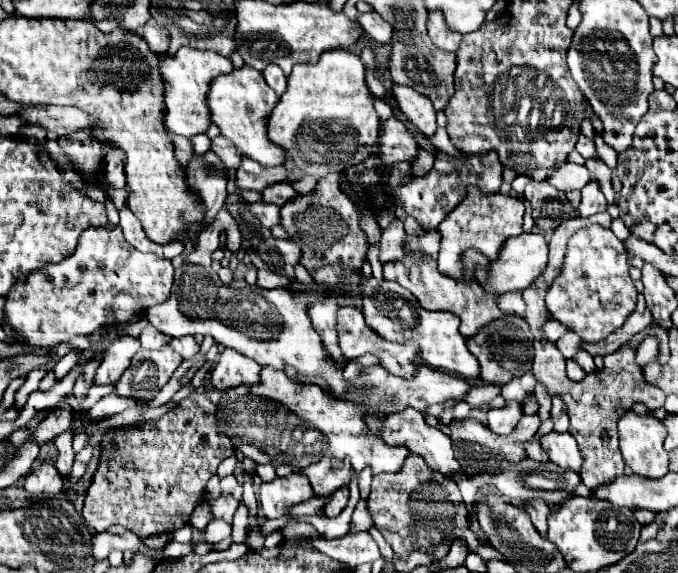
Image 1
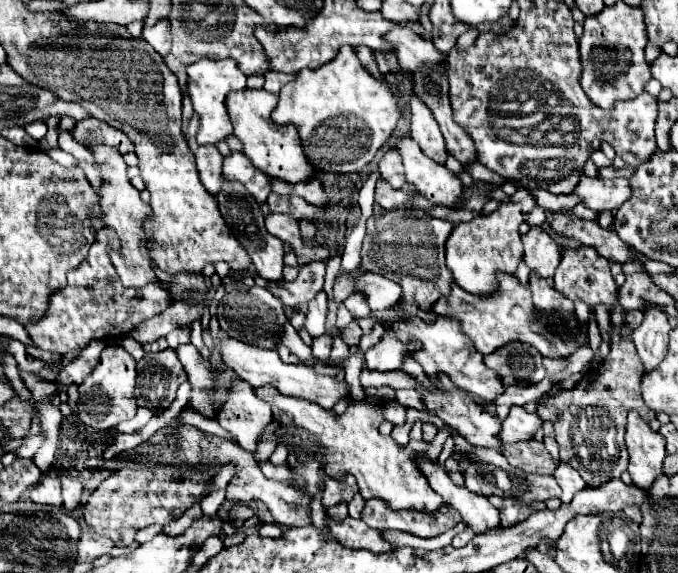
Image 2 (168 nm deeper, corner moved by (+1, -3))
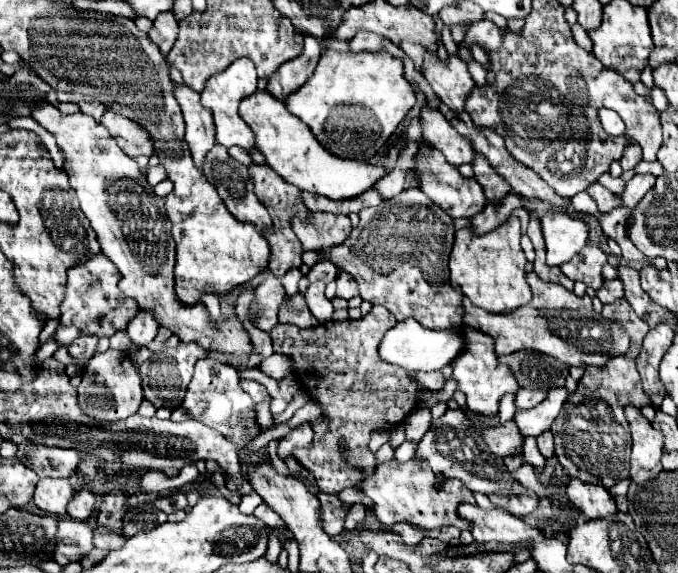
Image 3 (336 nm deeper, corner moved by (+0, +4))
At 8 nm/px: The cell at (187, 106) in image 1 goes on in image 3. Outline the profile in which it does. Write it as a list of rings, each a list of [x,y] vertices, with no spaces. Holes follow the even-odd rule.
[[[241,57],[235,63],[231,63],[223,73],[211,77],[201,93],[201,101],[207,109],[213,113],[213,123],[215,123],[215,141],[223,147],[241,147],[245,153],[251,153],[255,149],[255,133],[249,129],[249,125],[241,119],[239,115],[239,103],[241,99],[253,95],[257,91],[257,73],[251,63],[251,59]]]

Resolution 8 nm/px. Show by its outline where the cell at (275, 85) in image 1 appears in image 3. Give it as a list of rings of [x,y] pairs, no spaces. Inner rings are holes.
[[[301,32],[304,41],[303,53],[291,61],[287,61],[283,67],[277,69],[277,73],[273,77],[269,77],[269,85],[267,91],[281,103],[285,103],[285,99],[297,91],[299,87],[303,87],[303,83],[307,83],[307,79],[313,75],[319,57],[321,57],[321,43],[313,35],[304,35]]]

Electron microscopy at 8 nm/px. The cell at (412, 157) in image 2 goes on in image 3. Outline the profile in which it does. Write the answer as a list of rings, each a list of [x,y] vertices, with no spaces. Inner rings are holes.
[[[421,149],[419,157],[417,157],[417,171],[415,171],[415,181],[417,187],[437,205],[441,207],[449,217],[453,219],[469,219],[477,213],[481,213],[487,207],[487,197],[483,195],[483,187],[479,187],[479,183],[475,179],[465,179],[459,175],[459,171],[455,167],[451,167],[443,155],[437,149]]]

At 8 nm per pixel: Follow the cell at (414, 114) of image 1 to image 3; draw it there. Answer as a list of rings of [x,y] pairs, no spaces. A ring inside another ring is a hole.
[[[423,107],[421,125],[423,125],[423,137],[431,141],[433,147],[445,155],[447,163],[459,167],[475,159],[473,143],[467,137],[459,135],[455,127],[439,111]]]

